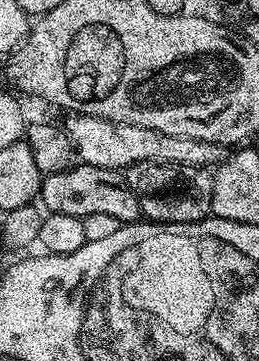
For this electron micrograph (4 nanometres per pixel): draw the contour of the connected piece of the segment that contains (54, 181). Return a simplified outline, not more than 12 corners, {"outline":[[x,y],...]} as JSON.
{"outline":[[77,162],[42,179],[46,213],[142,219],[116,168]]}

